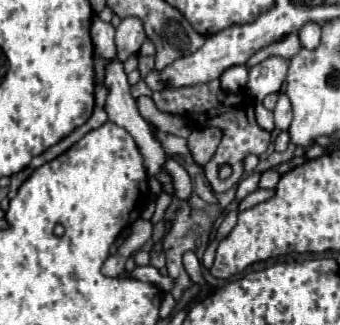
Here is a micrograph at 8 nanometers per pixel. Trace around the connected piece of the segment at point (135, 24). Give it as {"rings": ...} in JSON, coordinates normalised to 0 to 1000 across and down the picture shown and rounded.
{"rings":[[[397,49],[362,55],[350,86],[344,86],[344,111],[338,111],[338,135],[344,135],[344,178],[350,185],[374,185],[385,166],[403,166],[415,135],[426,129],[432,105],[421,92],[421,68]]]}

